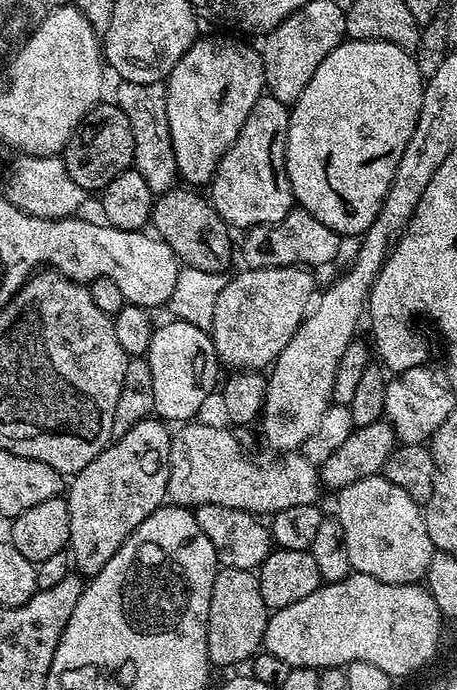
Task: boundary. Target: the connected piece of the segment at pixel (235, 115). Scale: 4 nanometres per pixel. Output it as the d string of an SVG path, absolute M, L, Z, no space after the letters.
M232 34L224 35L228 36L201 35L194 43L192 43L190 50L186 50L186 54L182 54L178 66L174 66L174 70L168 75L166 81L168 90L168 97L166 98L166 118L170 122L170 138L172 139L172 149L174 150L174 158L176 159L176 170L179 179L188 186L200 186L196 184L204 184L204 186L211 185L212 177L216 175L216 168L220 165L221 158L224 157L229 146L231 146L238 138L242 126L246 126L246 118L250 118L250 110L254 110L254 106L260 101L261 95L265 91L263 55L261 55L257 49L255 52L255 50L244 41L247 39L237 38Z

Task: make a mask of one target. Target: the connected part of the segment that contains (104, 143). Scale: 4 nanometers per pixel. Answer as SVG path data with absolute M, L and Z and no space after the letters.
M101 102L84 115L74 134L66 142L62 159L67 174L87 194L99 193L118 174L133 167L134 130L130 130L130 118L122 114L114 102Z

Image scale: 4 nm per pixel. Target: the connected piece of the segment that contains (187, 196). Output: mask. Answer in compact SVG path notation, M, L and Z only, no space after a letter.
M174 186L159 193L152 206L151 227L159 239L170 246L181 265L207 272L227 273L228 263L234 260L234 240L228 237L229 225L216 213L207 199L199 196L199 191L188 186Z

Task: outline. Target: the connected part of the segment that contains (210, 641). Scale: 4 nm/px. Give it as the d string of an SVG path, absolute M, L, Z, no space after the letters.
M221 567L214 578L214 590L210 590L210 614L206 626L206 646L208 647L208 663L220 668L228 668L231 664L251 661L261 651L266 634L266 626L270 610L262 598L260 577L255 571L247 572L237 568Z

